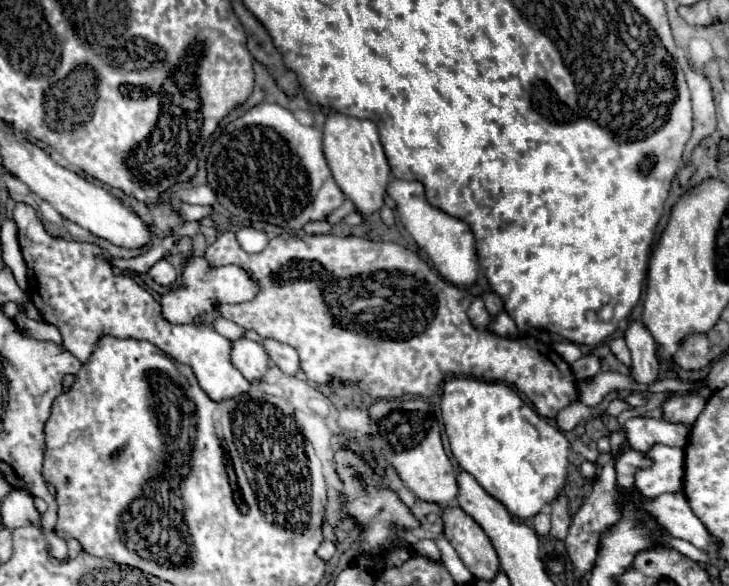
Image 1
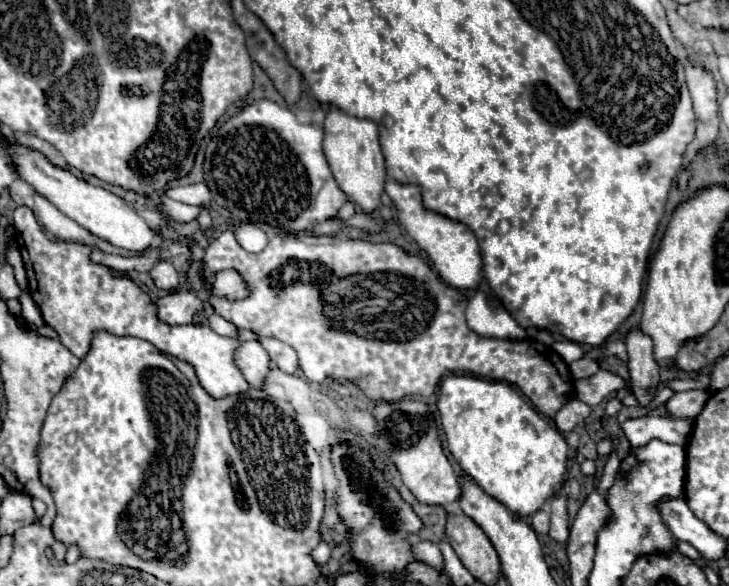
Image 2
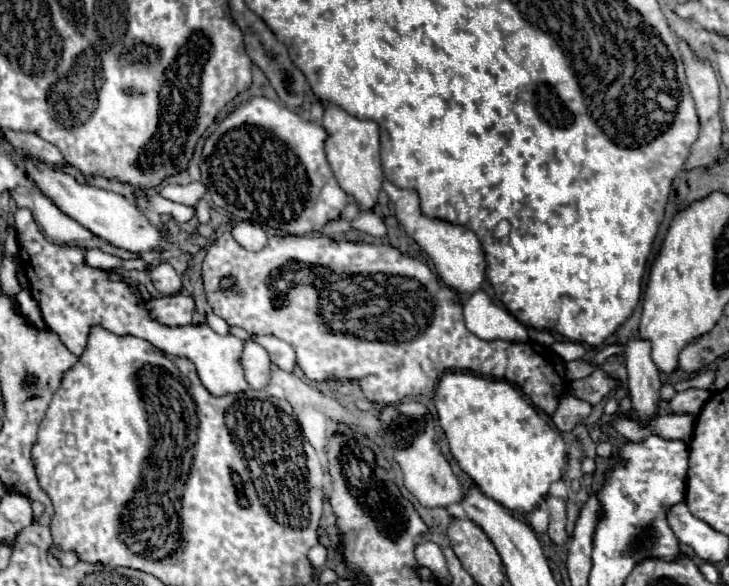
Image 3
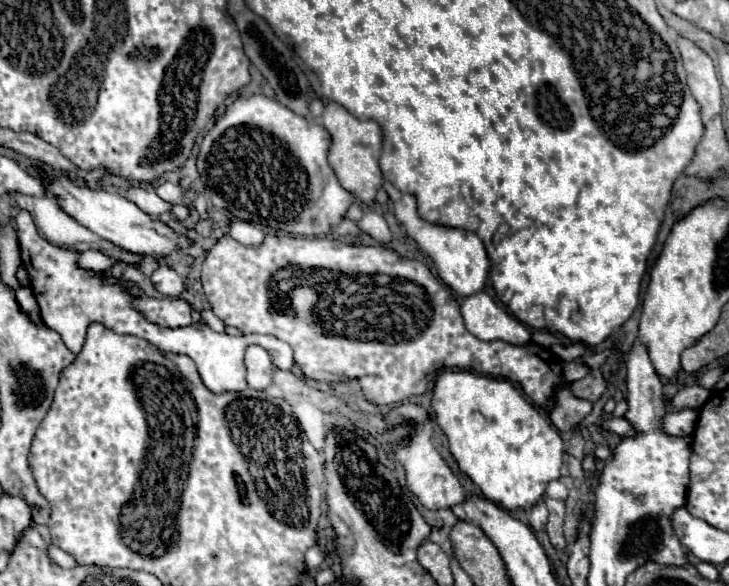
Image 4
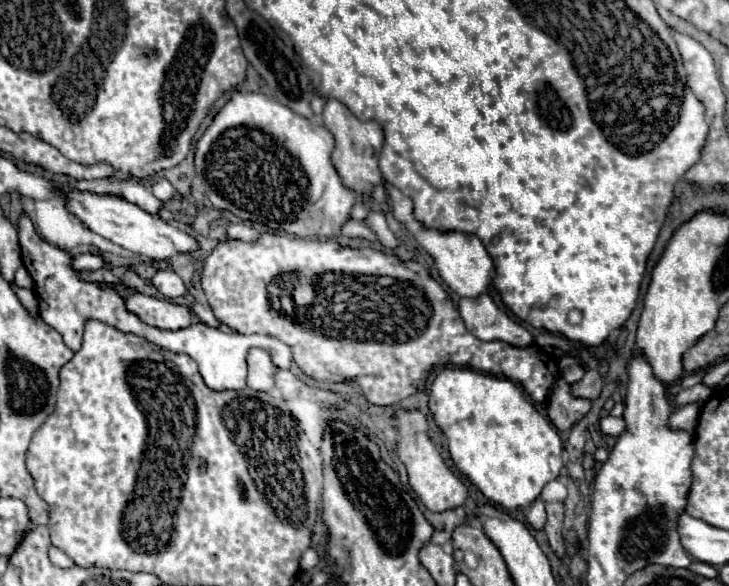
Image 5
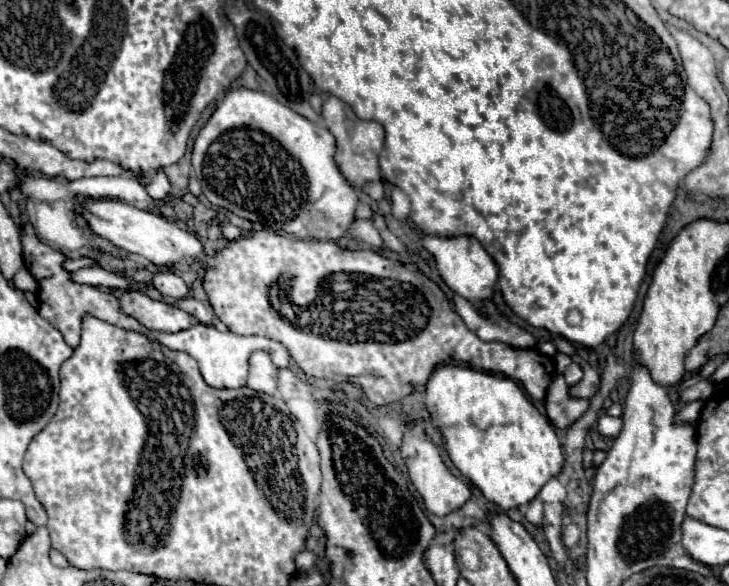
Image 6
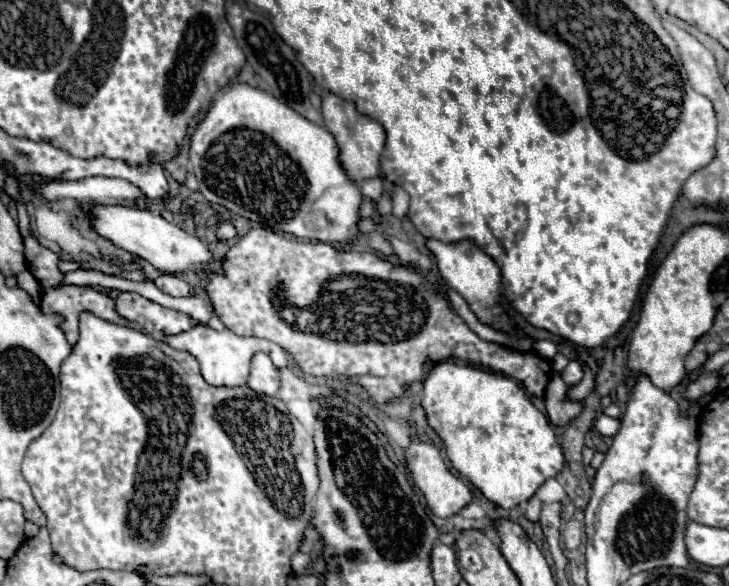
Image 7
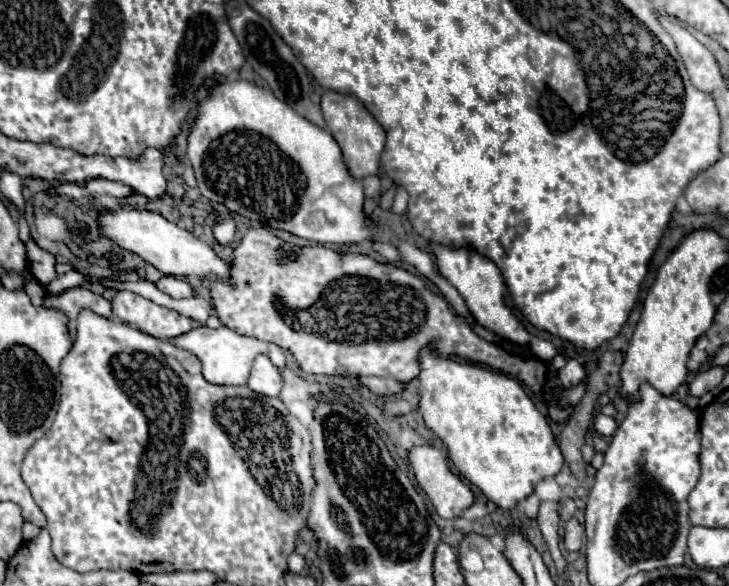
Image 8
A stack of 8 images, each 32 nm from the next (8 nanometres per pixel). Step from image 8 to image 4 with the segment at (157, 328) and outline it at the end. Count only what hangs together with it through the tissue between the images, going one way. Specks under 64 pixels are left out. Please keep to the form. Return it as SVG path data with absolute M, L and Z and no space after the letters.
M134 298L136 308L148 316L154 324L166 328L188 326L192 320L192 304L182 298Z

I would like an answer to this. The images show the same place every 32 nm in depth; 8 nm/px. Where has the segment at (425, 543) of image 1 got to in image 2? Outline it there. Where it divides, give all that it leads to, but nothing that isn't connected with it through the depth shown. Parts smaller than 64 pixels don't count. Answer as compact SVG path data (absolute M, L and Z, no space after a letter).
M428 540L416 542L414 544L414 558L424 560L426 564L430 564L434 568L444 568L442 554L440 554L440 550L438 550L438 546L434 542L428 542Z

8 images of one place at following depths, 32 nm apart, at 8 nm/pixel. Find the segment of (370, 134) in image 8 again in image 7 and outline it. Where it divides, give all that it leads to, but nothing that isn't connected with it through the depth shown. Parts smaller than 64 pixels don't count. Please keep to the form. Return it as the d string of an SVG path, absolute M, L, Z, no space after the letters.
M334 94L324 96L322 116L324 116L326 128L332 132L332 136L338 142L338 150L340 150L338 160L340 160L346 176L352 182L358 182L358 184L368 180L368 178L378 178L380 176L378 158L380 158L380 152L382 152L384 140L386 140L384 128L376 120L366 118L360 112L356 112L356 106L352 102L346 102L346 100L342 100L340 96L334 96Z

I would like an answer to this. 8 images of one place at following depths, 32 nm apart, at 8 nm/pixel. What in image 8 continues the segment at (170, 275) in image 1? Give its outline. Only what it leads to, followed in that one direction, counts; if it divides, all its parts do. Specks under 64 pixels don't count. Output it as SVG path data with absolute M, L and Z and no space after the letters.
M162 276L156 282L156 286L158 286L158 290L166 292L172 298L190 298L194 294L192 288L190 288L190 284L184 282L182 278L176 278L176 276Z

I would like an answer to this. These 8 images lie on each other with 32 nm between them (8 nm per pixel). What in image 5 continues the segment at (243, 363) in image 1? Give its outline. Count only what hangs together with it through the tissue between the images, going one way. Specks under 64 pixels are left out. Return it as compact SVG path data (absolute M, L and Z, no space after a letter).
M252 348L246 356L246 362L248 362L248 388L268 392L274 386L274 372L276 372L270 354L262 348Z

